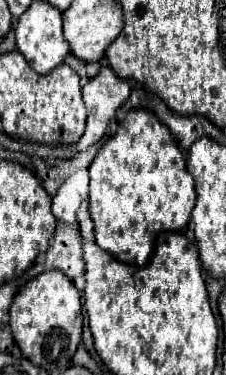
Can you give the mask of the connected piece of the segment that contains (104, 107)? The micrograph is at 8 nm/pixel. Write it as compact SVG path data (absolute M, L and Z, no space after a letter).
M103 66L99 74L83 86L83 100L87 106L87 128L85 134L71 146L75 154L87 150L91 144L103 138L109 120L115 116L117 108L129 98L129 94L129 82L117 78L109 66Z

